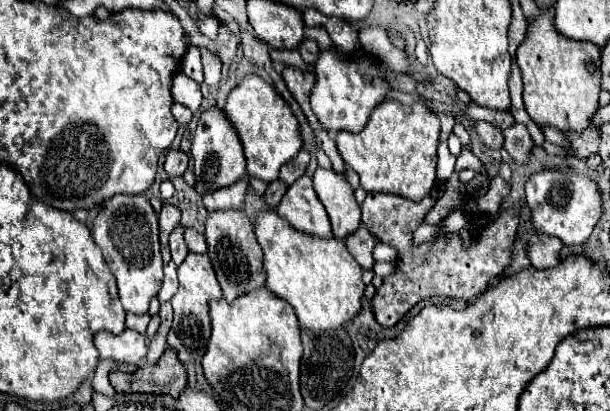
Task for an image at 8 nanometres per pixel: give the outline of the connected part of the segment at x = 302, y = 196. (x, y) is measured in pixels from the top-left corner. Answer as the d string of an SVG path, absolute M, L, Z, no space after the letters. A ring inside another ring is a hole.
M307 173L287 189L275 213L301 233L309 233L323 239L329 239L333 235L327 211L317 199L311 177Z

